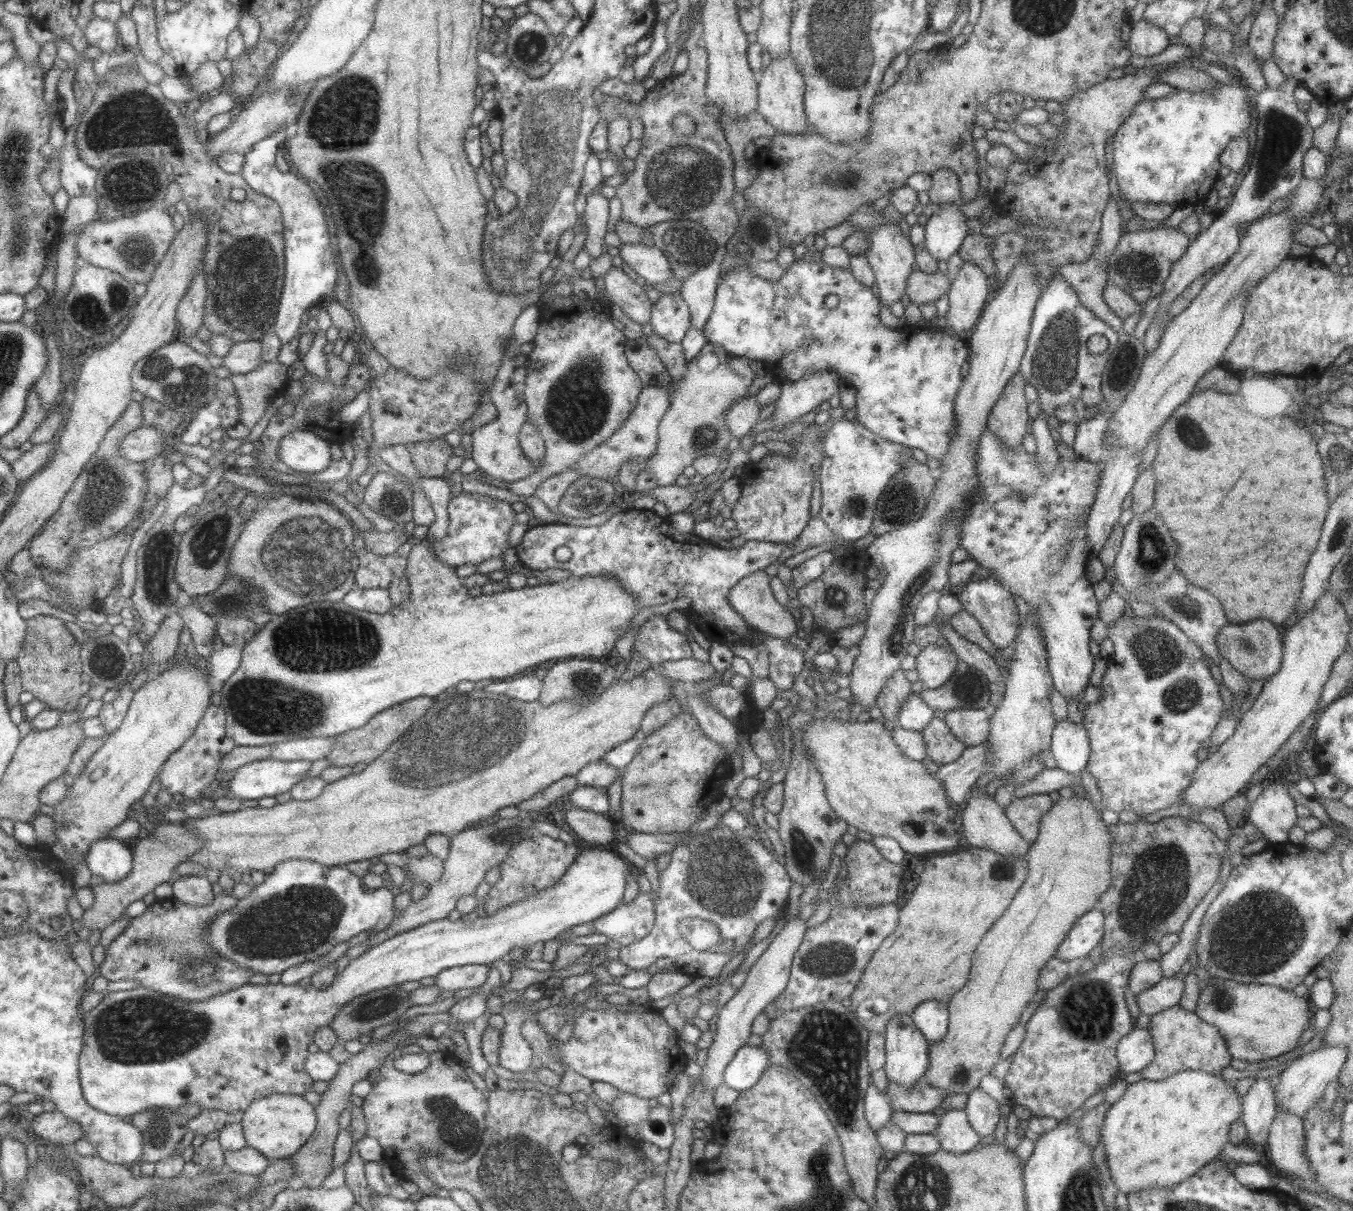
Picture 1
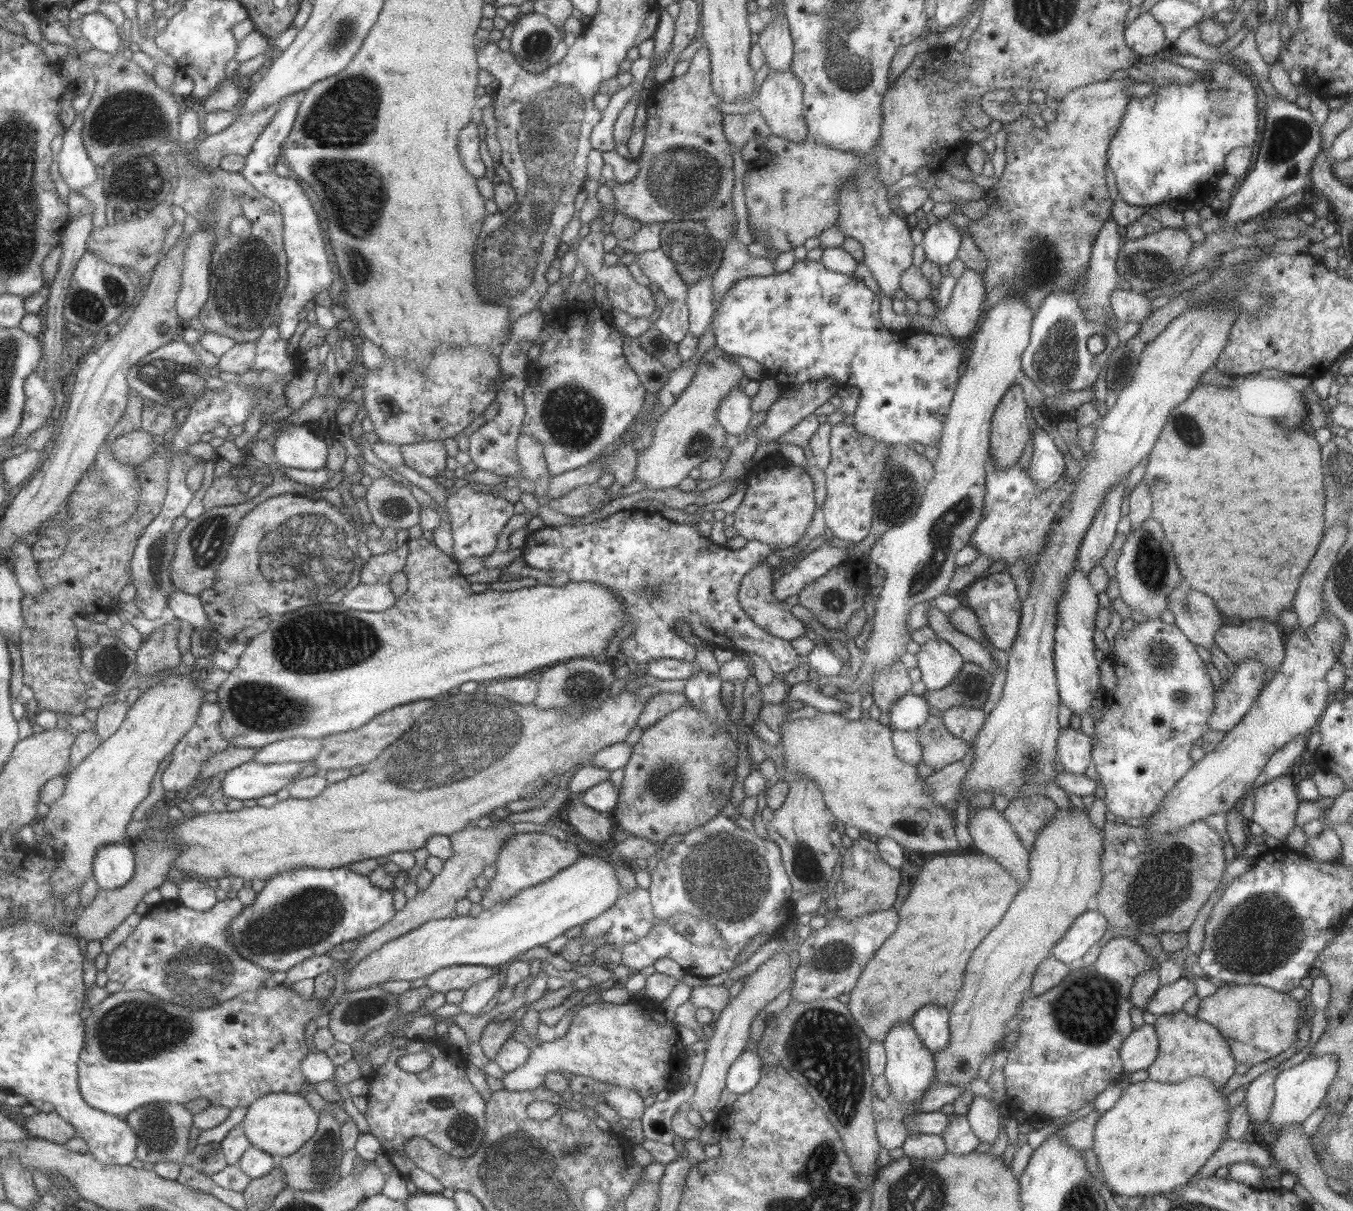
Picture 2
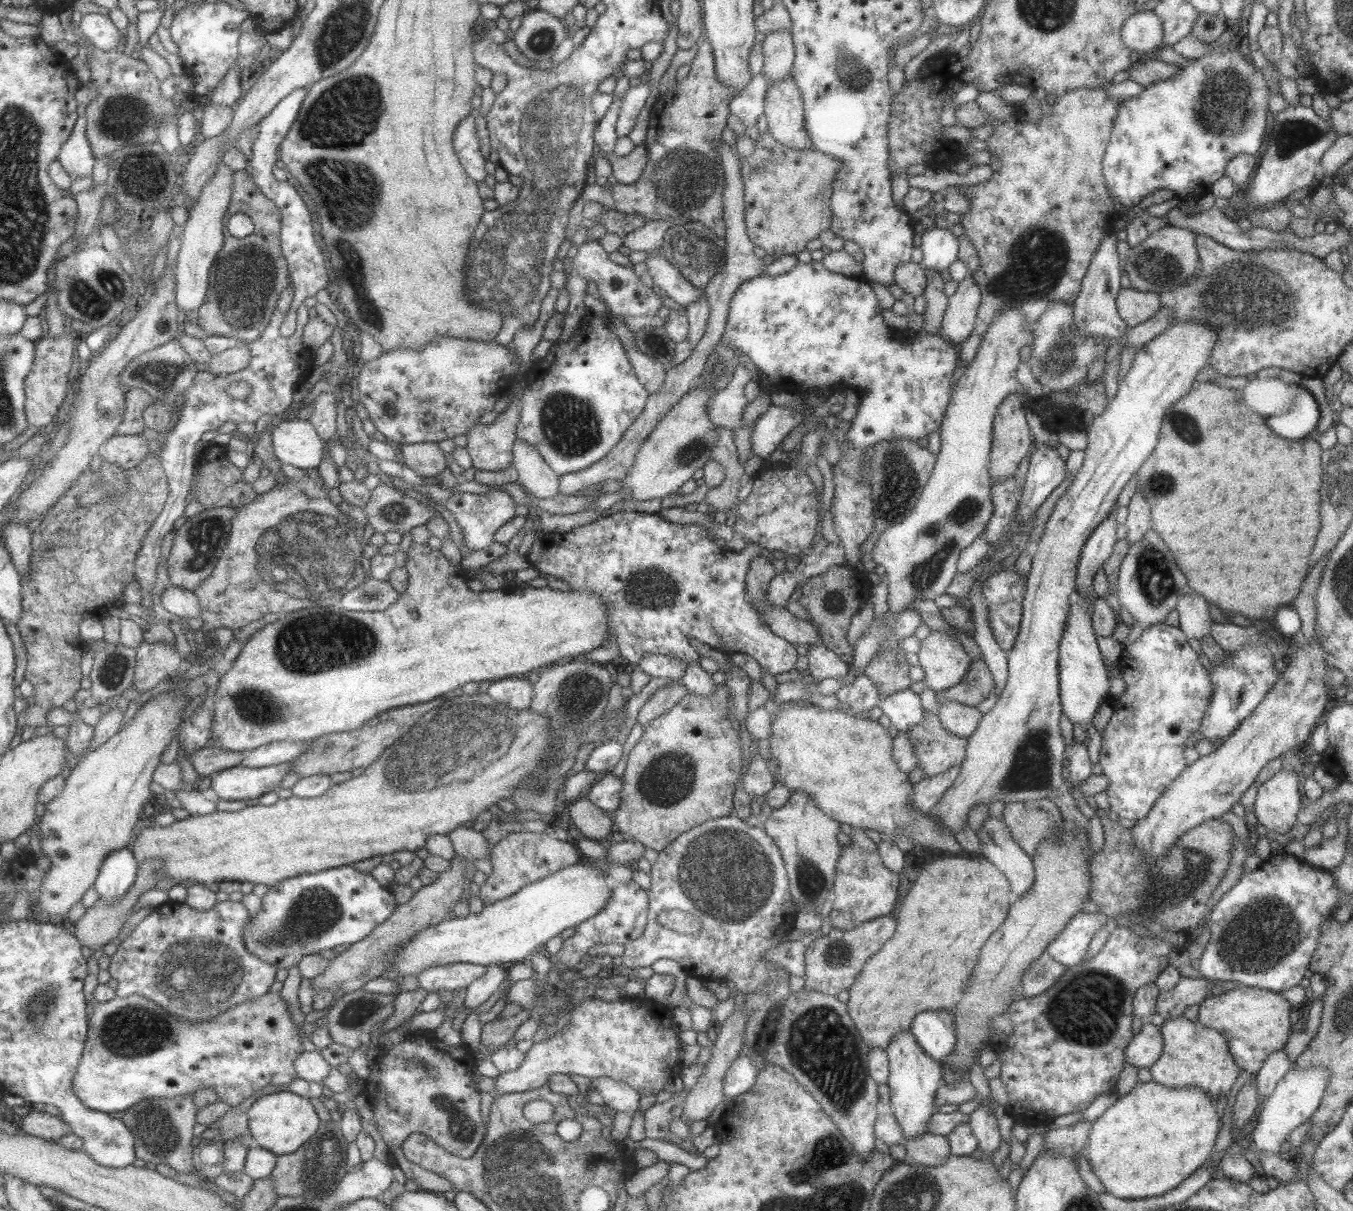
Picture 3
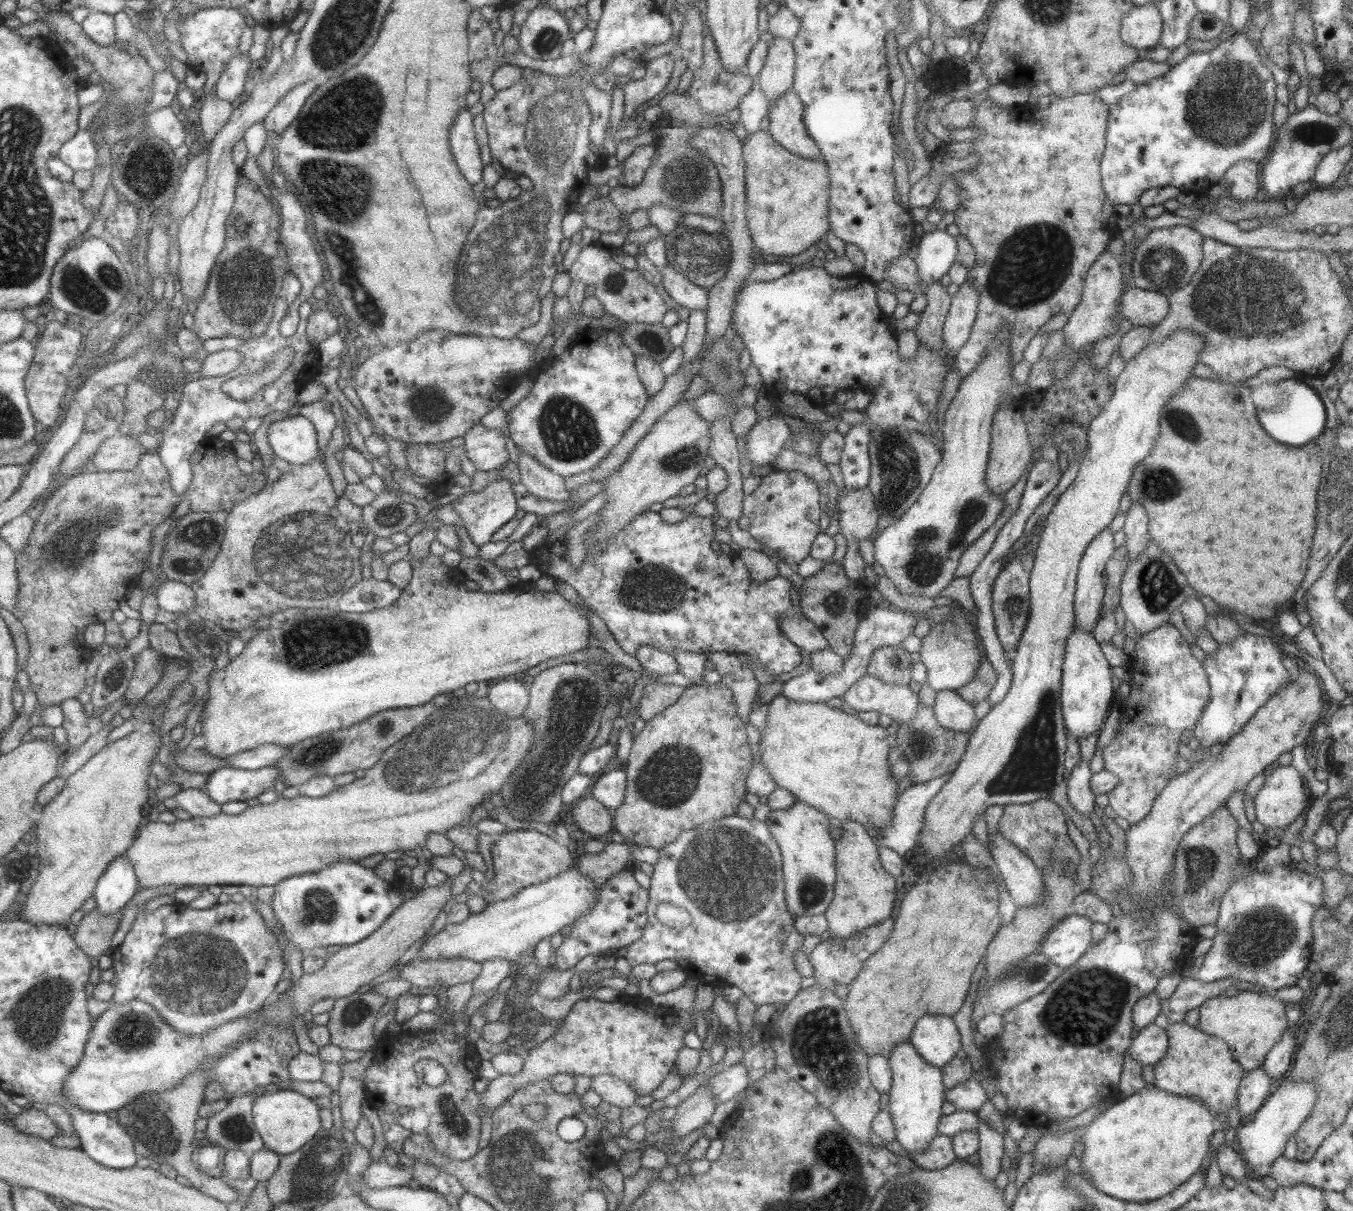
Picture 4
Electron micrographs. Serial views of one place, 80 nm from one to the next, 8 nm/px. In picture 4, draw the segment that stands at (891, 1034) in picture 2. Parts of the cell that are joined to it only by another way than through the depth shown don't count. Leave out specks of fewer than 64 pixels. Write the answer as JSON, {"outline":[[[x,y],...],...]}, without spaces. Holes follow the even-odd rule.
{"outline":[[[907,1040],[898,1042],[888,1054],[888,1065],[892,1070],[891,1086],[888,1092],[888,1105],[885,1107],[895,1125],[895,1140],[911,1157],[914,1152],[922,1151],[927,1143],[937,1135],[936,1124],[941,1114],[941,1104],[944,1101],[944,1086],[942,1083],[942,1074],[939,1067],[924,1061],[919,1056],[915,1047]]]}

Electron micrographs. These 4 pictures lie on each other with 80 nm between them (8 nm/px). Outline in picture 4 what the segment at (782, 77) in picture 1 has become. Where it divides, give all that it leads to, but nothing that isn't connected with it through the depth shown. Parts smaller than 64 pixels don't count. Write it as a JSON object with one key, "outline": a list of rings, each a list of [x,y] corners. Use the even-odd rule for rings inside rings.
{"outline":[[[792,88],[771,101],[767,108],[767,131],[775,142],[800,157],[823,161],[817,145],[805,130],[802,121],[803,105]]]}

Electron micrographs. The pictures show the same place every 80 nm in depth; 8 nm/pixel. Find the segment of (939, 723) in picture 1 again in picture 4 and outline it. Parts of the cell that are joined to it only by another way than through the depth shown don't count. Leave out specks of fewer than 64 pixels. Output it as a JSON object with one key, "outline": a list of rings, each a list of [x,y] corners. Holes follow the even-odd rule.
{"outline":[[[920,704],[914,718],[899,724],[893,741],[909,764],[909,786],[913,786],[952,773],[963,757],[968,744],[968,733],[955,732],[939,726],[932,707]]]}

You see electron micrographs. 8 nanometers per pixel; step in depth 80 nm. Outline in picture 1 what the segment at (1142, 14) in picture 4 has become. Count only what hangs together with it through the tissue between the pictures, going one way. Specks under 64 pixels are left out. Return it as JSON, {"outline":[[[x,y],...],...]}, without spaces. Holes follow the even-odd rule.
{"outline":[[[1141,19],[1131,23],[1127,47],[1137,56],[1155,56],[1169,44],[1167,36],[1158,26],[1147,24]]]}

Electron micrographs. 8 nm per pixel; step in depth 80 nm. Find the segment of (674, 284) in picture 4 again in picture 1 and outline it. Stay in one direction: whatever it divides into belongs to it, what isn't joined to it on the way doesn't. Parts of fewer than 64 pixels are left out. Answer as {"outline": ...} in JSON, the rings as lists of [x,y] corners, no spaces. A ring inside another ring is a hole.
{"outline":[[[621,243],[619,256],[625,265],[629,265],[646,284],[660,286],[673,277],[662,250],[643,243]]]}

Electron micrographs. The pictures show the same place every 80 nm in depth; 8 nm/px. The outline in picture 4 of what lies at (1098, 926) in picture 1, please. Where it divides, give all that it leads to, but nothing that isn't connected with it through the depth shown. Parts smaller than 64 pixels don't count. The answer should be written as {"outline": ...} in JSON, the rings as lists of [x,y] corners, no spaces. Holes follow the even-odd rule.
{"outline":[[[1067,914],[1046,934],[1038,951],[1063,969],[1072,967],[1092,946],[1091,924],[1083,915]]]}

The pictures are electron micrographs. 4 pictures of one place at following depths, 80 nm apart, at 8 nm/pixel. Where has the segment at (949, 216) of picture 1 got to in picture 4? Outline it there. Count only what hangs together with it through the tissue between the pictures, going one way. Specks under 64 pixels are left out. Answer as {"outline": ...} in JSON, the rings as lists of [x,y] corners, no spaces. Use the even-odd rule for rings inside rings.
{"outline":[[[935,229],[929,233],[919,233],[918,253],[914,259],[919,274],[918,290],[915,297],[924,294],[927,285],[947,274],[956,260],[957,243],[954,236],[945,230]]]}

